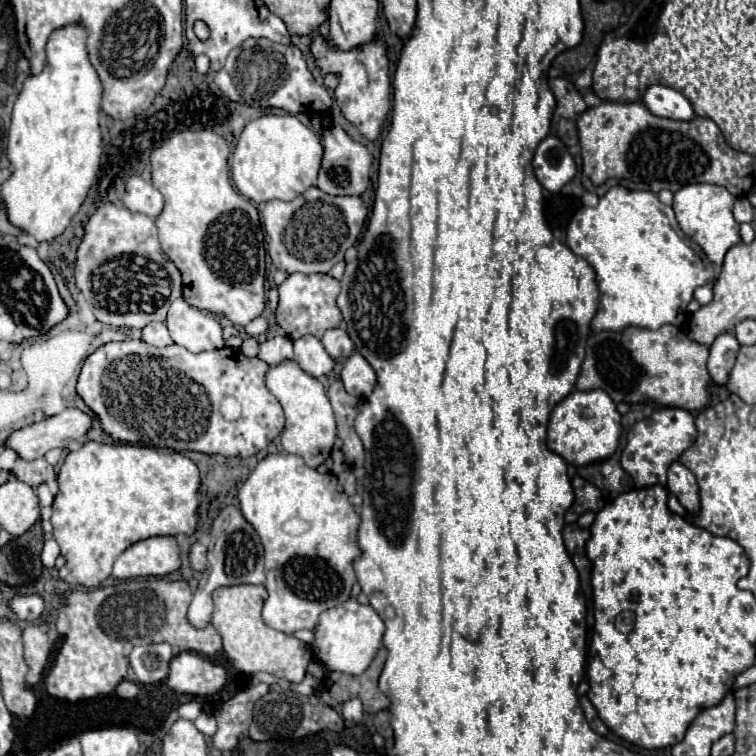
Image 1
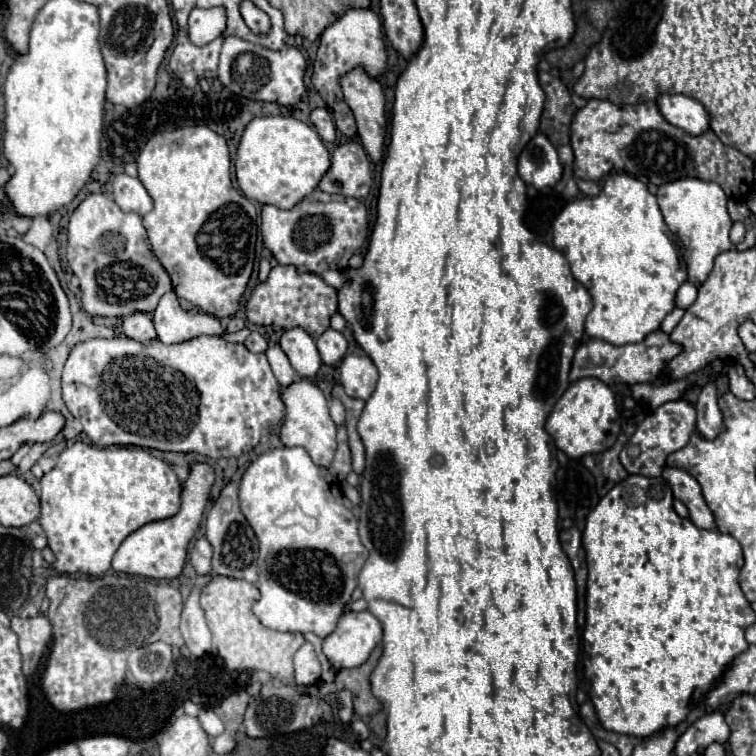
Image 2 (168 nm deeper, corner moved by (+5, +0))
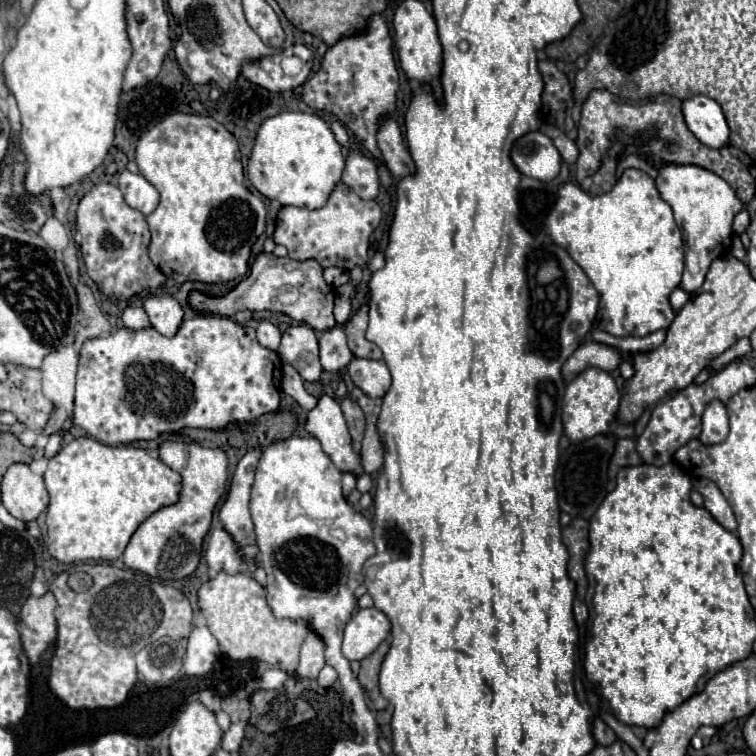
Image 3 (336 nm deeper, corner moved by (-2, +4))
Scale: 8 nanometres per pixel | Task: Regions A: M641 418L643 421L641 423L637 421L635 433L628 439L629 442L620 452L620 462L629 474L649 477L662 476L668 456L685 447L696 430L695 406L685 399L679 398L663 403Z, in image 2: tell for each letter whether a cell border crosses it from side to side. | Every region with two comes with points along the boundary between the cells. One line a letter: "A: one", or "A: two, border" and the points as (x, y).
A: one

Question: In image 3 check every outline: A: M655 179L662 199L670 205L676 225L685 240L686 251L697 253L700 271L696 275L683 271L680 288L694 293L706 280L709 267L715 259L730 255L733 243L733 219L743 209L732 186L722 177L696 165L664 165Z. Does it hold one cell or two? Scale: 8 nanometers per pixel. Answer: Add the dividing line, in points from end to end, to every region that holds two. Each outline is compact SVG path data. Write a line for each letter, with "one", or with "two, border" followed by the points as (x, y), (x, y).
A: one

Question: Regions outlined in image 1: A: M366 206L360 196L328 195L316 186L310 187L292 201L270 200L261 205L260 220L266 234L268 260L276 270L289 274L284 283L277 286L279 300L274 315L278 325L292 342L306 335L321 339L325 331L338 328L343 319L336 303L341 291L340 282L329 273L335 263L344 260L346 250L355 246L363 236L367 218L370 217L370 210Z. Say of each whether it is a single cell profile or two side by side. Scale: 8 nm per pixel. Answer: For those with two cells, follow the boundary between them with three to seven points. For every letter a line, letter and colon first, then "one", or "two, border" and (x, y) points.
A: two, border (289, 274), (297, 271), (328, 274)

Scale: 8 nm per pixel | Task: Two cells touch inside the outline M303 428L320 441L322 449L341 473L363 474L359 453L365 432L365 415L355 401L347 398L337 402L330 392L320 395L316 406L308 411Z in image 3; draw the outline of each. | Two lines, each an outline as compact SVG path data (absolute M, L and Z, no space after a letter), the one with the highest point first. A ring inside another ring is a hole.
M332 393L317 397L316 406L308 411L303 428L320 441L322 449L341 473L363 474L359 454L352 448L341 406Z
M350 398L340 401L339 405L346 420L352 448L359 454L361 452L361 444L365 432L365 415L357 403Z

